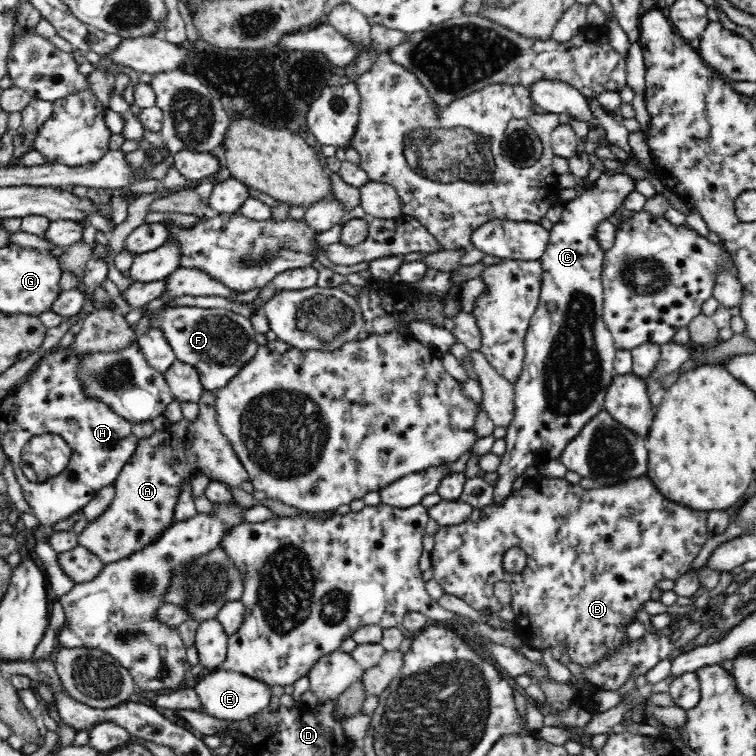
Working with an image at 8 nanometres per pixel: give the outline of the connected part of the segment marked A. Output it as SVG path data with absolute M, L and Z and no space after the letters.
M204 391L200 398L199 415L195 421L180 420L168 427L156 432L145 439L139 439L134 454L131 456L120 474L114 481L115 497L107 509L93 522L86 525L82 534L77 537L80 545L84 546L92 554L105 564L122 560L148 546L157 535L169 529L174 524L174 506L180 496L180 487L183 482L189 482L196 472L204 472L210 481L218 481L226 485L240 487L242 482L249 480L249 474L240 462L238 455L234 452L228 439L222 434L217 421L215 411L215 392Z

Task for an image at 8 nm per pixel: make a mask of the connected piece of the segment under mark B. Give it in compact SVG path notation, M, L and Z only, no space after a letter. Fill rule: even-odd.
M647 474L640 478L630 478L616 482L612 486L600 486L592 489L584 489L580 483L568 483L564 477L562 478L544 478L541 475L525 477L524 484L520 490L513 490L499 505L492 502L482 508L473 509L472 514L460 524L444 525L434 534L434 547L431 553L431 567L433 568L434 580L442 586L445 593L454 594L458 598L466 601L474 610L491 610L492 613L497 613L502 610L500 600L494 595L494 584L496 582L506 582L510 586L512 594L512 610L514 610L514 634L518 641L528 644L530 647L535 647L536 650L542 650L545 647L554 647L562 644L567 648L565 650L570 656L572 662L580 664L583 668L600 662L606 658L606 654L610 652L612 646L618 644L626 644L630 638L626 636L626 624L630 624L636 619L638 610L642 608L644 602L650 600L650 593L654 590L656 582L669 578L676 580L679 576L686 574L692 570L692 561L698 552L702 550L702 546L706 540L712 537L710 530L707 527L708 512L694 510L689 506L671 502L664 495L658 492L652 480ZM518 547L526 553L526 566L517 573L510 573L502 566L502 556L510 548Z

